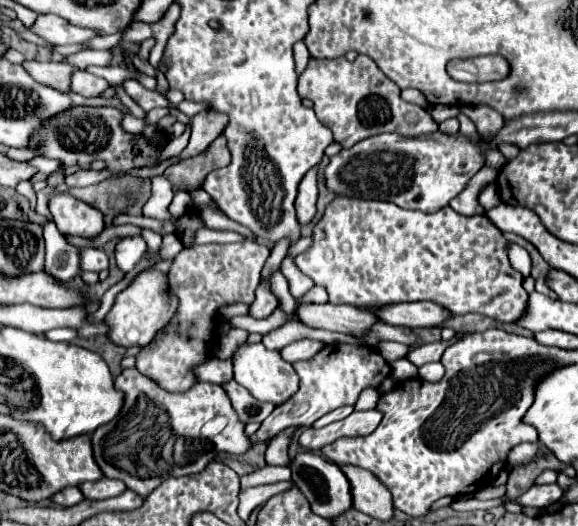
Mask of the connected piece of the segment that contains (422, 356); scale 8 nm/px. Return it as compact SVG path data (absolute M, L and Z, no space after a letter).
M458 332L458 334L456 334L452 340L448 340L448 342L440 340L440 342L432 342L432 344L422 344L422 346L410 350L410 352L406 354L406 358L408 358L414 366L424 366L424 364L428 364L428 362L440 362L442 352L444 352L452 342L456 342L458 336L464 336L464 334L468 334L468 332Z

